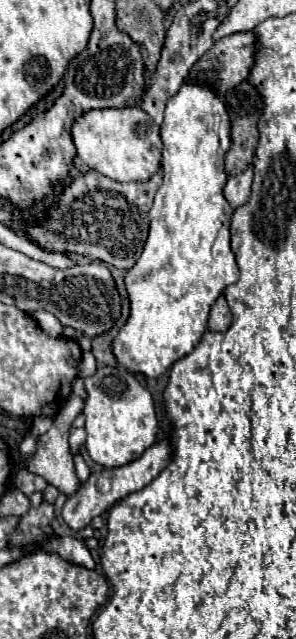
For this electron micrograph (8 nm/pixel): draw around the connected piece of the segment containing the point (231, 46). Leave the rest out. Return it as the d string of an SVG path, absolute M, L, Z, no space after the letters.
M237 32L213 44L193 66L189 78L215 84L221 94L247 80L255 62L255 32Z

